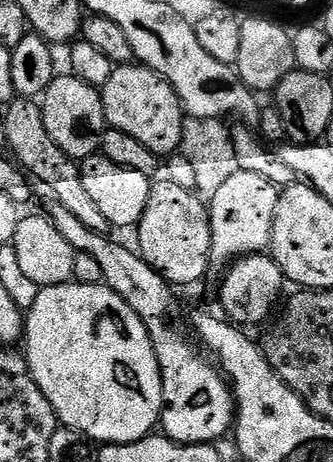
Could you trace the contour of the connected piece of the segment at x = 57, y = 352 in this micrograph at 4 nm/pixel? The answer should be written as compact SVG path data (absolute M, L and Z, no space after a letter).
M74 280L65 283L63 286L42 287L36 303L25 314L26 342L25 357L27 366L31 369L33 380L39 385L41 392L45 392L49 404L53 404L55 415L66 429L81 432L86 438L90 438L99 444L122 444L124 442L139 442L154 431L151 430L154 426L156 429L160 425L161 415L165 409L163 404L163 381L157 364L157 356L153 352L151 337L145 328L145 324L137 316L137 312L133 312L133 308L129 308L129 304L125 304L125 300L121 300L121 296L117 296L117 292L113 292L104 285L83 286Z

